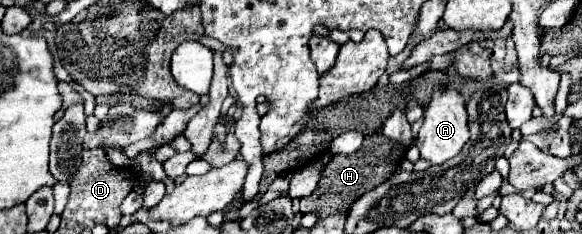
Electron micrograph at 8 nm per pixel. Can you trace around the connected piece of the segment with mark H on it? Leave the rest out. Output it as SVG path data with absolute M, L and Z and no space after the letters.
M380 132L368 134L358 152L354 152L350 156L334 156L326 164L324 174L318 182L318 188L310 196L300 198L300 212L302 214L312 212L318 218L326 218L328 214L336 214L336 212L346 212L356 198L360 198L368 190L376 188L378 184L382 184L386 178L390 178L396 172L392 160L394 158L392 158L390 140L386 136L382 136Z

